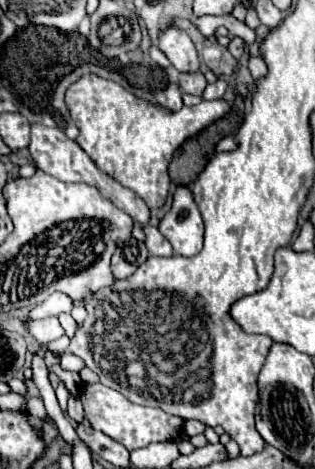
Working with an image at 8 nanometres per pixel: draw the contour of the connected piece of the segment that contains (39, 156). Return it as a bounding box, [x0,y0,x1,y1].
[29,123,149,225]

